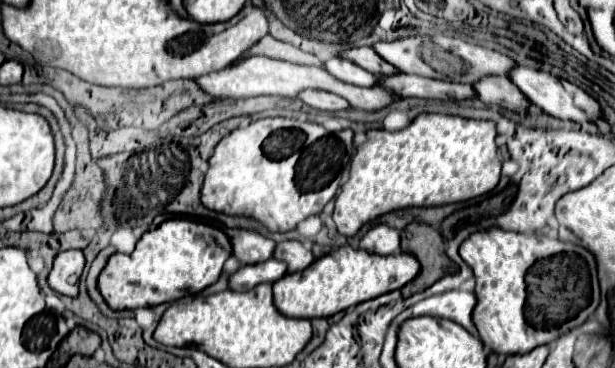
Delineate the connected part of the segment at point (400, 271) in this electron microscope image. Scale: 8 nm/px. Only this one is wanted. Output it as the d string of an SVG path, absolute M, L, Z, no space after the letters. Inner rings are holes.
M341 246L319 260L309 268L293 274L285 274L273 284L273 300L279 312L291 318L329 318L349 306L357 306L365 300L377 298L391 290L403 288L419 274L419 260L411 254L391 254L379 256L355 246Z

